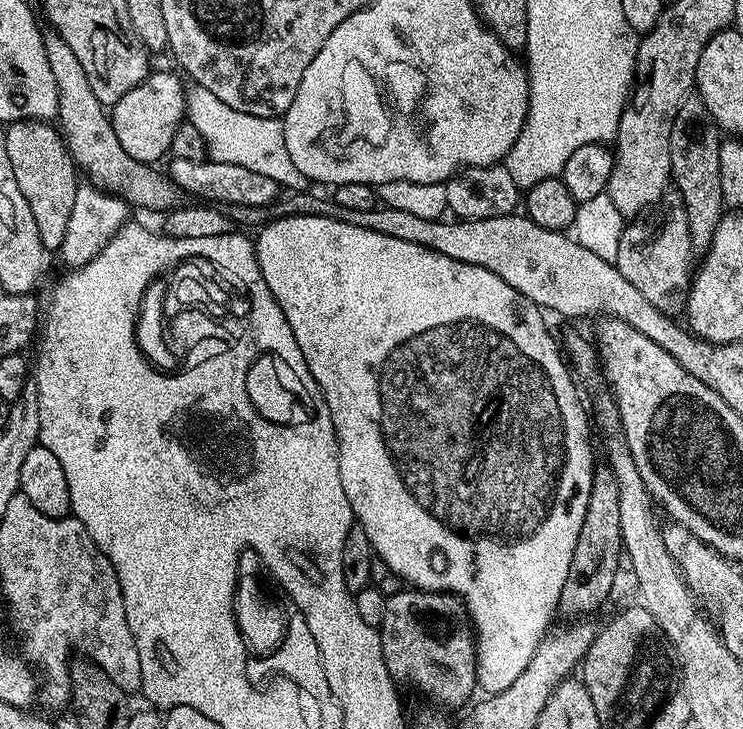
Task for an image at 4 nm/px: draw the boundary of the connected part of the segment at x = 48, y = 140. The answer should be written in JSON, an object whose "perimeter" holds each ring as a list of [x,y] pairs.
{"perimeter":[[[46,120],[11,121],[6,128],[6,151],[10,154],[10,166],[14,166],[14,179],[18,181],[18,190],[22,190],[22,198],[26,198],[30,214],[34,214],[42,246],[49,254],[59,253],[66,238],[66,226],[70,226],[70,214],[74,214],[74,194],[78,187],[78,167],[68,152],[60,128]]]}

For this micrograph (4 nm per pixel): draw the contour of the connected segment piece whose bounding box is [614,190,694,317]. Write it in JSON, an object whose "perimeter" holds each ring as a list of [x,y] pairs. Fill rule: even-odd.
{"perimeter":[[[675,190],[669,191],[666,196],[666,204],[667,200],[668,209],[664,212],[664,221],[657,228],[651,228],[648,224],[636,224],[640,222],[632,222],[625,227],[622,238],[618,242],[618,254],[614,263],[623,278],[626,278],[626,281],[630,282],[635,289],[640,290],[651,306],[656,307],[657,310],[669,317],[675,317],[676,312],[683,313],[685,311],[688,303],[690,273],[694,268],[694,260],[692,264],[694,249],[690,242],[690,226],[686,222],[686,210],[680,193]]]}

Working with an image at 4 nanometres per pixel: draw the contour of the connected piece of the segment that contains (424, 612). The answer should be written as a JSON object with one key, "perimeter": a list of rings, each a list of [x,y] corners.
{"perimeter":[[[409,587],[387,597],[378,631],[386,670],[397,681],[413,684],[422,695],[448,708],[460,708],[473,699],[472,691],[478,688],[476,641],[460,597],[450,592],[426,592],[423,588]]]}

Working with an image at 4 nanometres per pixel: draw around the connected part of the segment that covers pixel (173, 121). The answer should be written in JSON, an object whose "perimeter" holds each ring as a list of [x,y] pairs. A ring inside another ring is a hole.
{"perimeter":[[[153,71],[142,83],[134,86],[134,90],[122,94],[122,98],[118,98],[118,102],[111,105],[110,117],[114,133],[126,154],[138,163],[159,165],[159,160],[172,151],[178,126],[185,123],[186,84],[173,72]]]}

